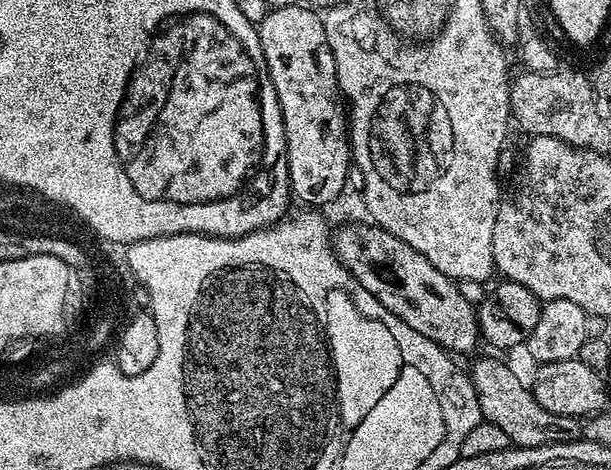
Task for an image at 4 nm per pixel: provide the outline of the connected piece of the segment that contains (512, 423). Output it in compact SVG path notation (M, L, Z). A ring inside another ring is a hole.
M484 356L473 362L470 375L481 417L504 430L512 446L550 446L551 443L581 439L582 424L577 417L550 414L550 410L538 406L531 387L525 381L523 384L502 361Z

